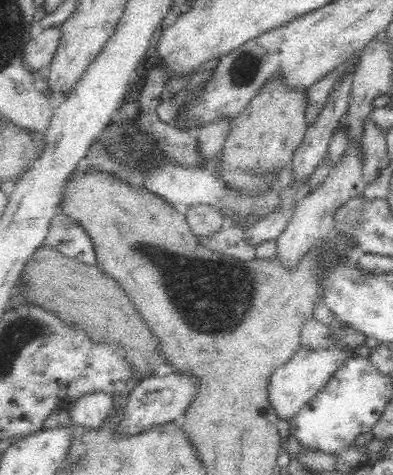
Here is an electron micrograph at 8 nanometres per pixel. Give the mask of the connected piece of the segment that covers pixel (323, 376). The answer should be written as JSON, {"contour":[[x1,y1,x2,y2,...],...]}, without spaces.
{"contour":[[336,317,336,323,328,325,330,330,330,347,298,347,294,355,286,363,283,363,272,374,269,385,269,395,272,405,276,408,277,414,282,420,293,415,308,400,312,399,325,385,326,382,340,369,348,363,354,356,356,347,366,345,366,340,370,337,368,333,362,332,351,323,346,323,343,319]]}

